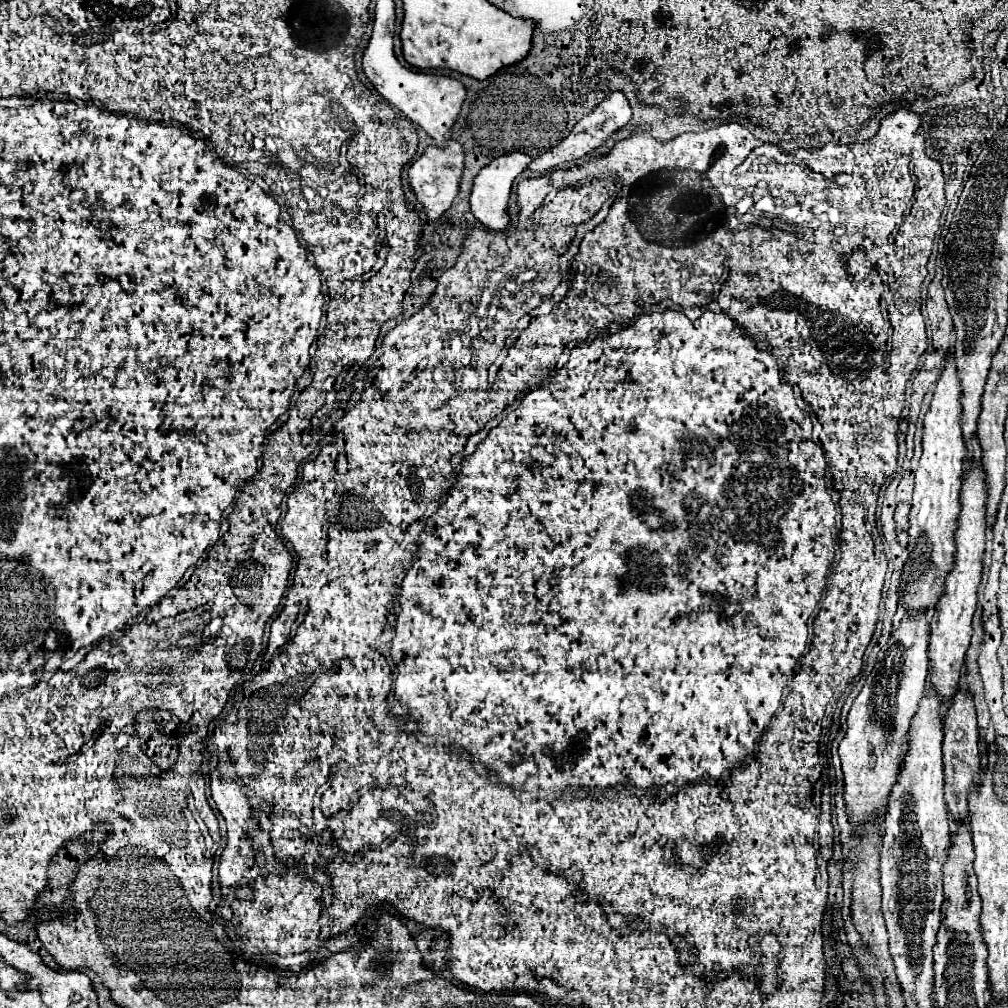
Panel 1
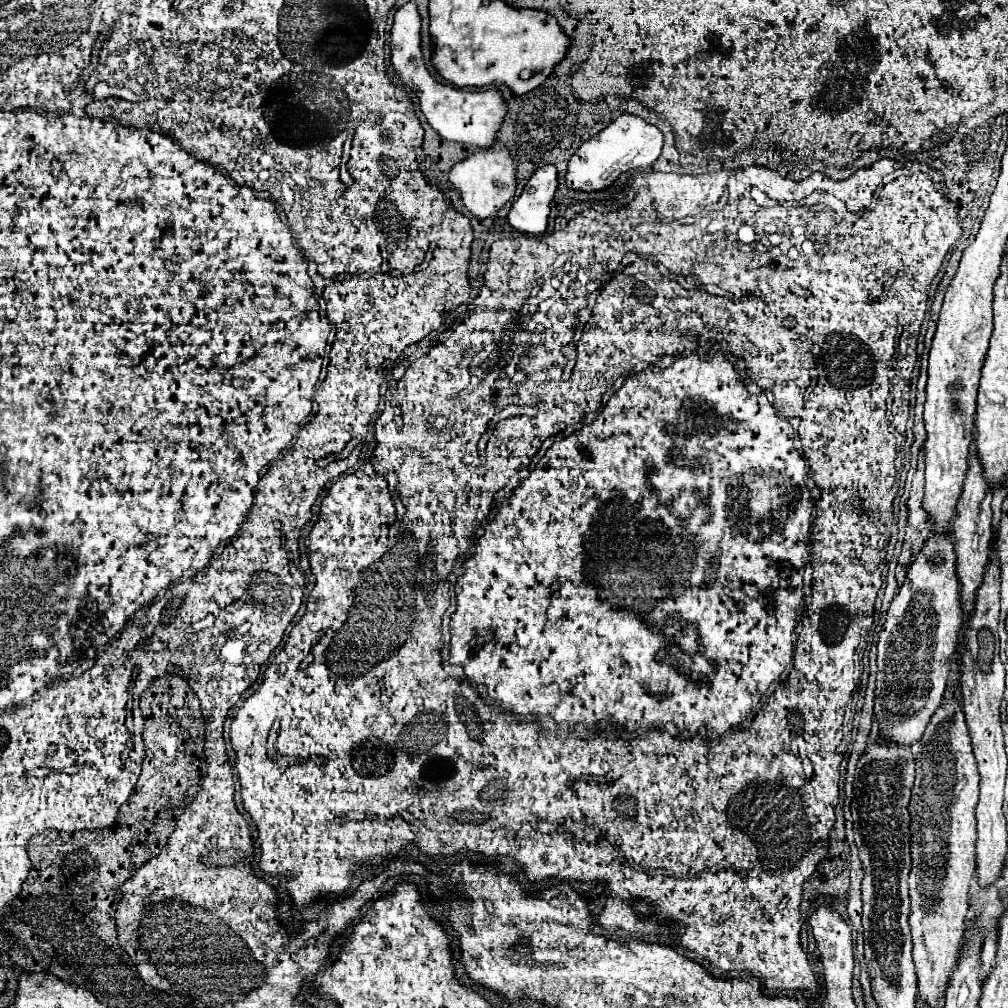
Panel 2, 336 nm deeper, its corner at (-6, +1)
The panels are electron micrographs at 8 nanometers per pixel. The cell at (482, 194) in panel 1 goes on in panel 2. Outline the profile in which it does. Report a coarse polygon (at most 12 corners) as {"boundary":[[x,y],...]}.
{"boundary":[[539,167],[507,221],[527,235],[547,229],[557,169]]}

